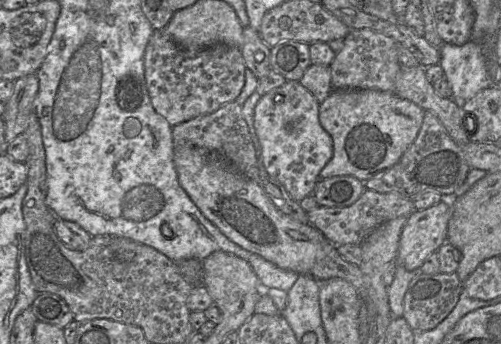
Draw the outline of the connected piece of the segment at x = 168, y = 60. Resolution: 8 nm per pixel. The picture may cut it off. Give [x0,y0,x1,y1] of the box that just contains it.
[144,30,246,127]

